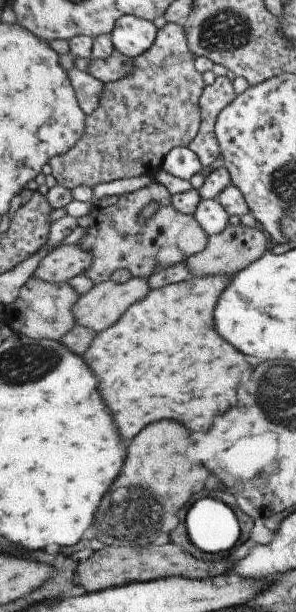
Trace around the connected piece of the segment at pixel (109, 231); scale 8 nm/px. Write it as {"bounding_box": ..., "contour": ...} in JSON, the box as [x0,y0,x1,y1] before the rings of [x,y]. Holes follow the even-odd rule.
{"bounding_box":[77,182,208,284],"contour":[[[159,182],[140,188],[134,192],[124,193],[116,196],[105,197],[98,201],[87,203],[89,211],[85,216],[78,219],[78,226],[87,227],[87,236],[77,243],[80,249],[84,249],[92,255],[92,264],[84,271],[93,284],[101,283],[110,279],[111,274],[117,270],[128,269],[132,276],[147,278],[156,271],[185,262],[189,256],[200,252],[206,247],[208,235],[197,223],[191,214],[177,211],[170,202],[170,193]],[[150,201],[158,203],[158,210],[144,224],[138,224],[136,217],[141,208]]]}

